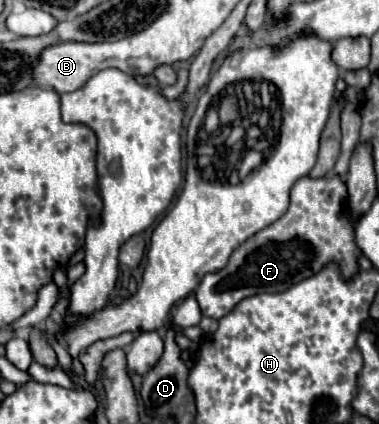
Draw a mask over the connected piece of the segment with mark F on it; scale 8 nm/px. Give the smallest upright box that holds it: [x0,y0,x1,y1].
[195,176,359,320]

